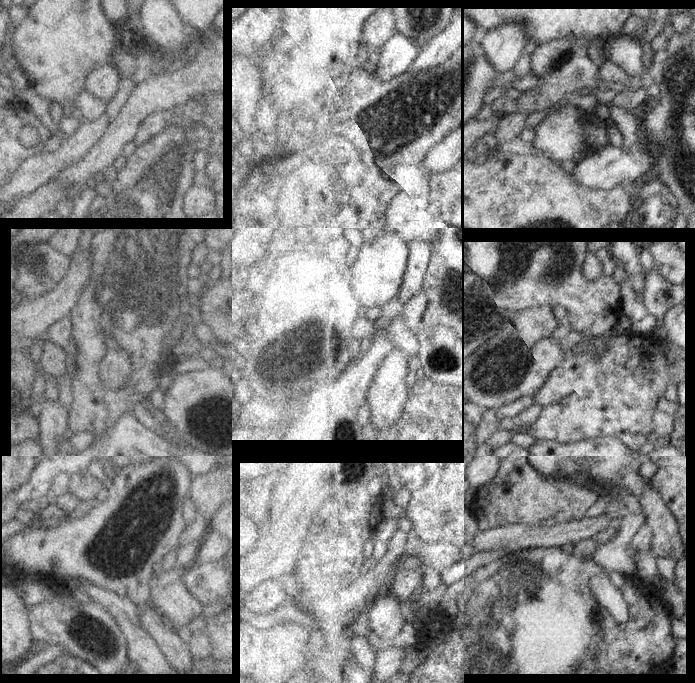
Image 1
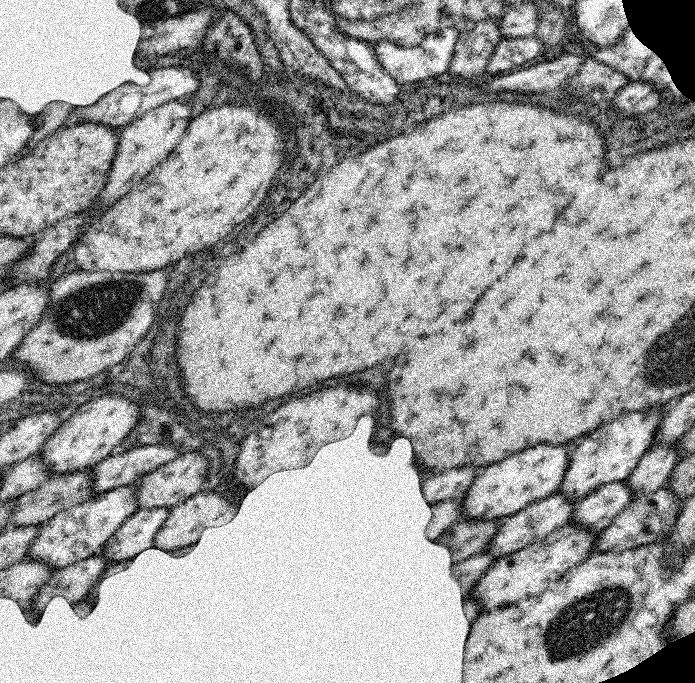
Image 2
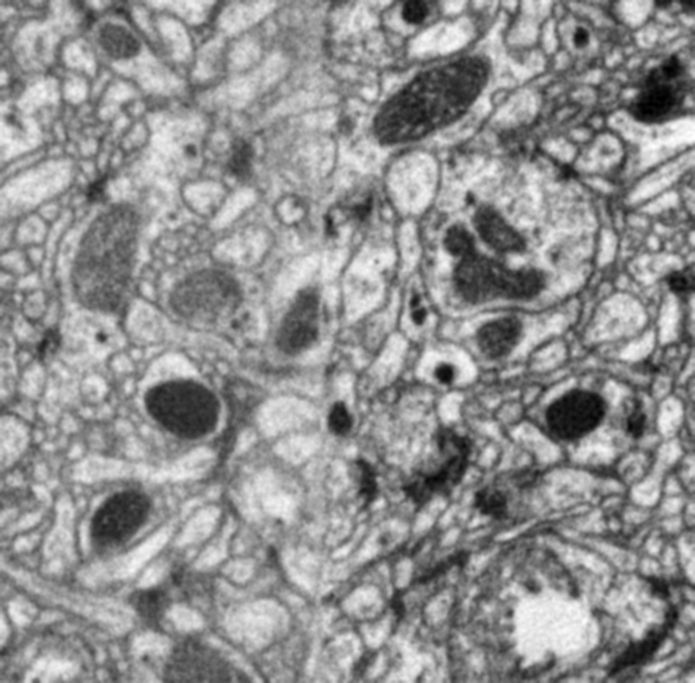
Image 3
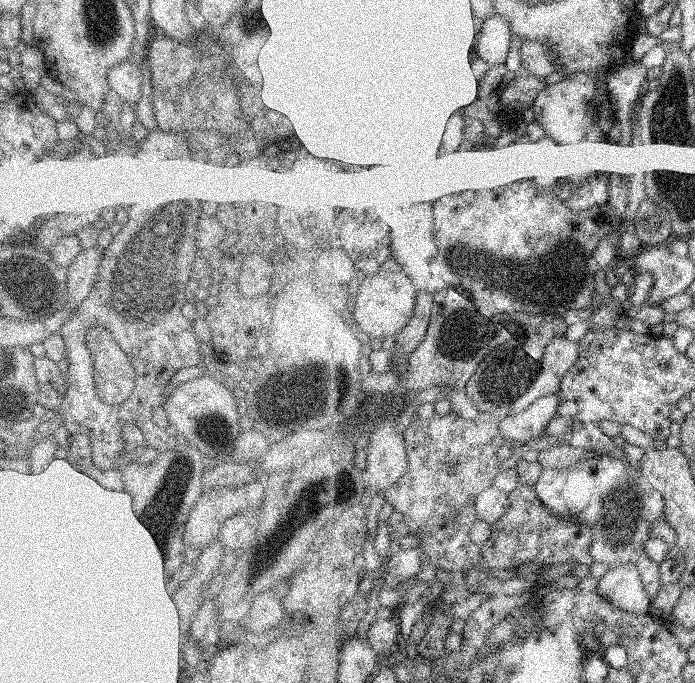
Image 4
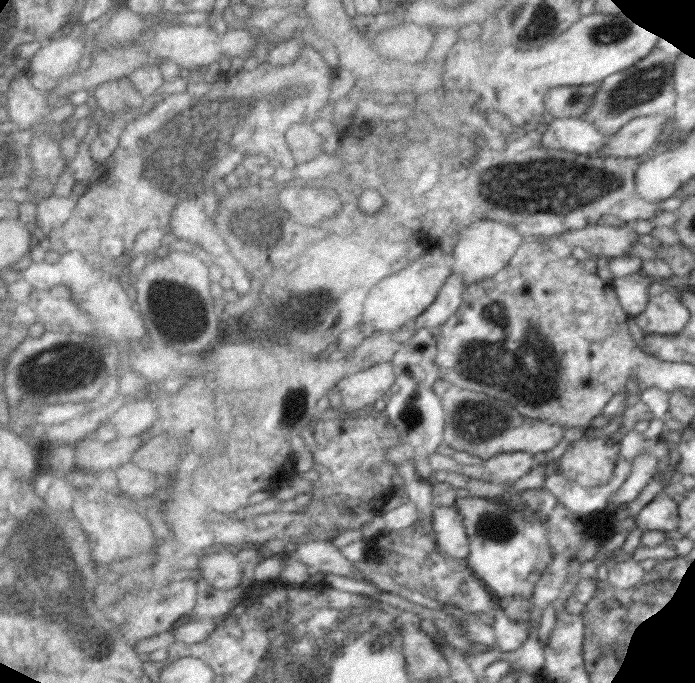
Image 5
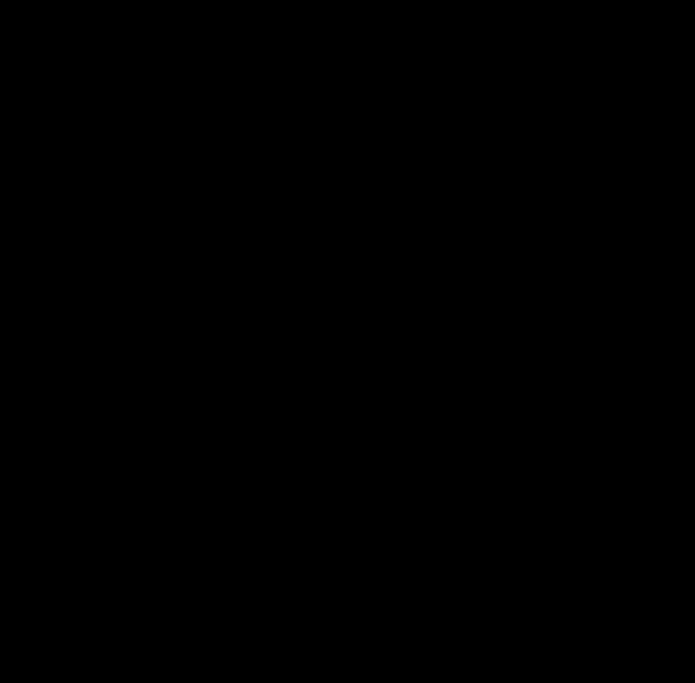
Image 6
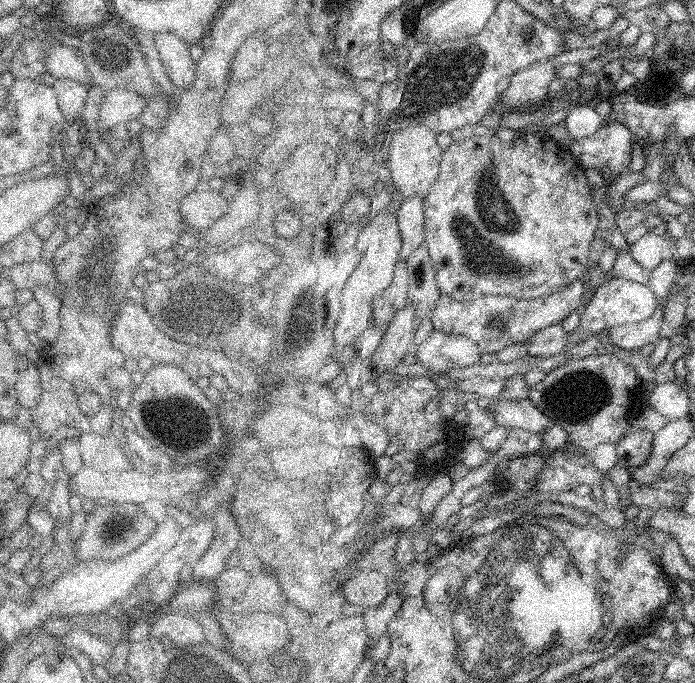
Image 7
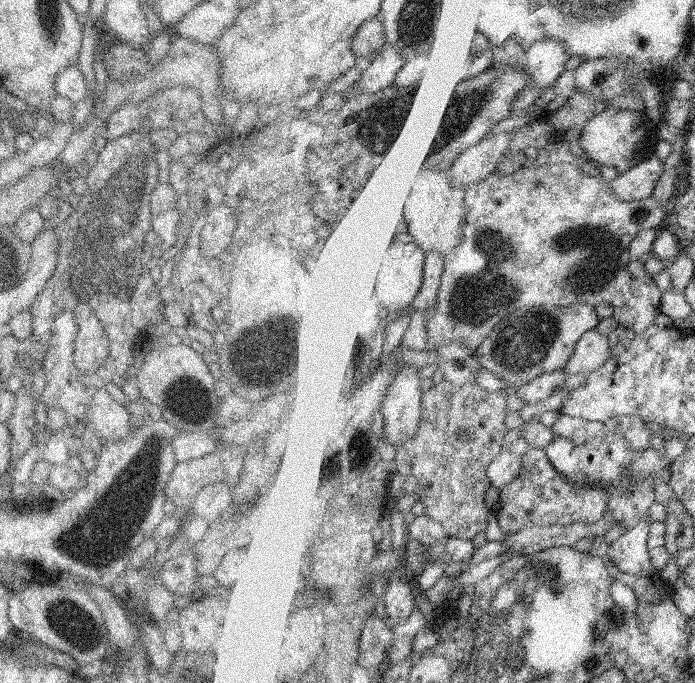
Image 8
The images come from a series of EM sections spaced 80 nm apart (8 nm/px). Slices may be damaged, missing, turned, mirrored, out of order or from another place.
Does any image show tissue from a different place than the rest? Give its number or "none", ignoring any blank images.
2

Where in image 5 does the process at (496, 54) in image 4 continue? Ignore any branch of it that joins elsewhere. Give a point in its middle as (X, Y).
(659, 180)

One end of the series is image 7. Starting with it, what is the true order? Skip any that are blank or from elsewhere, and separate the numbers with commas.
7, 3, 5, 1, 8, 4

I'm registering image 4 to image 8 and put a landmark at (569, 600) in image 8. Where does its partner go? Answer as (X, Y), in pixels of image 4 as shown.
(564, 634)

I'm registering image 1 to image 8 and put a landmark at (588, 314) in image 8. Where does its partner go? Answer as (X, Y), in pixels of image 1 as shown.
(545, 317)

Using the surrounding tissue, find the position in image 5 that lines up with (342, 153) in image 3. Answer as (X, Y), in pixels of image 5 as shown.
(445, 180)

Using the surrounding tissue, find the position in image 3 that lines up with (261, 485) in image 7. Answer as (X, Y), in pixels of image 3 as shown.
(264, 470)

